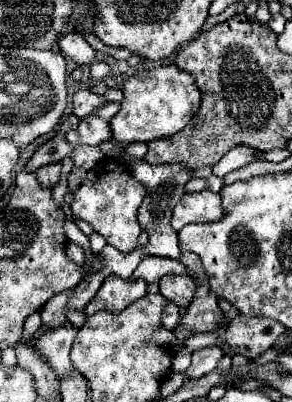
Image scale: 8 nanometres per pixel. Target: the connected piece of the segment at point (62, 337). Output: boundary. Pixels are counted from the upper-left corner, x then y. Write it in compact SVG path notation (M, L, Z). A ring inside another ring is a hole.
M66 321L62 327L52 329L48 333L44 333L42 337L38 337L38 341L34 343L36 351L50 363L50 367L56 371L58 379L64 377L64 373L72 371L74 365L70 361L70 349L76 337L76 327Z

